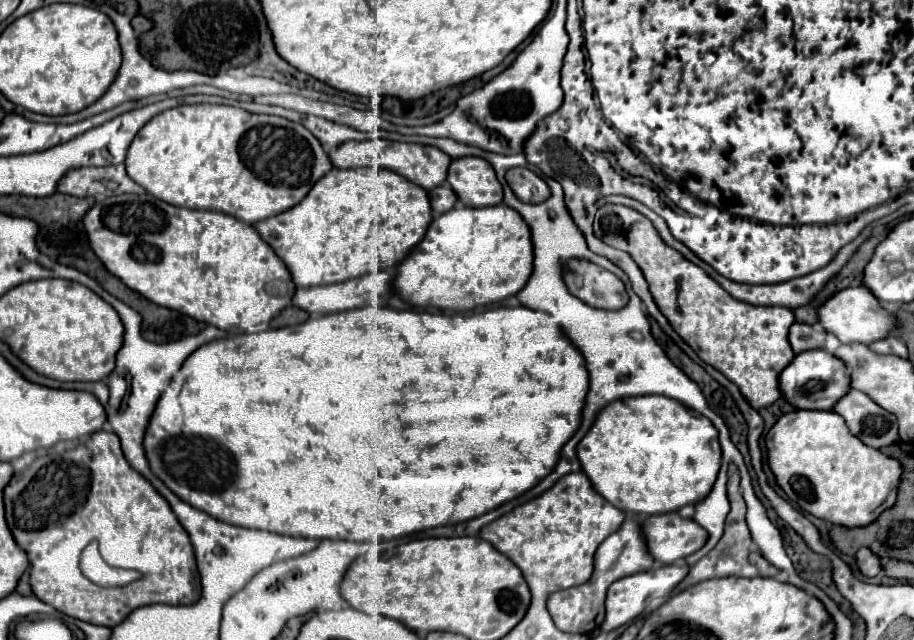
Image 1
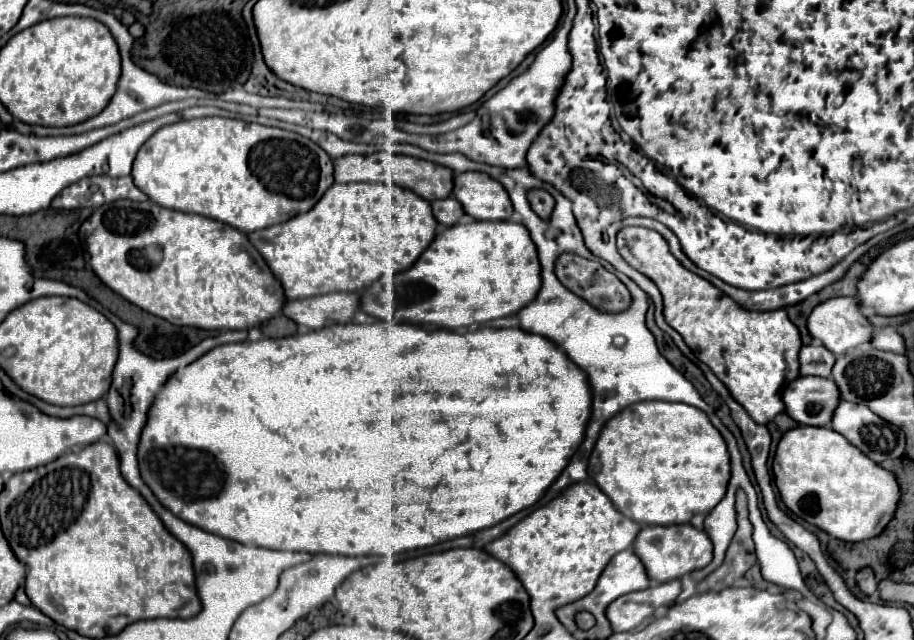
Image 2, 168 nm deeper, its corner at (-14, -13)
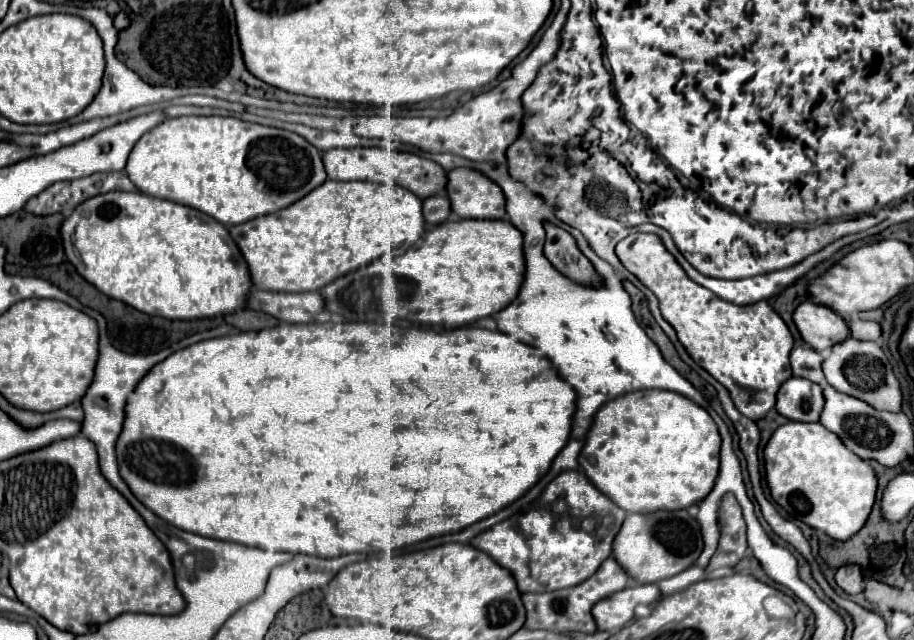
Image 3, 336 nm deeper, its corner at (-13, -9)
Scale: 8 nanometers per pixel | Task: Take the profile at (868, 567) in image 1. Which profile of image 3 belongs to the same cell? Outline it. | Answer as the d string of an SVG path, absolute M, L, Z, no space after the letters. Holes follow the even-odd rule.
M842 566L836 570L836 582L838 586L848 594L860 594L862 592L862 570L860 566Z

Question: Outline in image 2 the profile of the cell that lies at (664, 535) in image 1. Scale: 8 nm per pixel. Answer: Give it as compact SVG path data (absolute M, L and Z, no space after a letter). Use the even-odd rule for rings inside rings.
M673 524L673 526L643 526L633 542L633 554L643 562L651 582L669 582L677 580L693 570L707 566L713 558L713 546L709 536L703 530L693 528L691 524Z

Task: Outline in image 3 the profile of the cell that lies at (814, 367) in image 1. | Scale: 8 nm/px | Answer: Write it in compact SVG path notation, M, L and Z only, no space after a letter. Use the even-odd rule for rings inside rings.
M806 378L786 380L776 396L776 410L796 422L818 422L824 406L824 390Z

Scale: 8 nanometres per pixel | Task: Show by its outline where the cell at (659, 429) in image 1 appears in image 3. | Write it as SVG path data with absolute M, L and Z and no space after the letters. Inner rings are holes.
M642 390L620 396L598 410L578 462L592 484L622 510L650 514L654 510L684 510L702 502L714 488L714 478L718 478L718 446L718 428L704 408L682 394Z

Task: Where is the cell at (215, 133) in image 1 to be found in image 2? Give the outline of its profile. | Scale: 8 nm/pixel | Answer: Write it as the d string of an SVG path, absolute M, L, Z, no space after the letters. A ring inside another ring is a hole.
M193 118L163 126L139 148L131 178L135 186L159 206L219 220L243 234L285 222L311 210L335 182L331 158L309 138L281 128L247 124L231 118Z

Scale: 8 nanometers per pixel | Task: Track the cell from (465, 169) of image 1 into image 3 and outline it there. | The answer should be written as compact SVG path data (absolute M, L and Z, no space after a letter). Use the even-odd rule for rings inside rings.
M474 168L448 172L446 194L460 218L506 218L506 198L496 182Z

